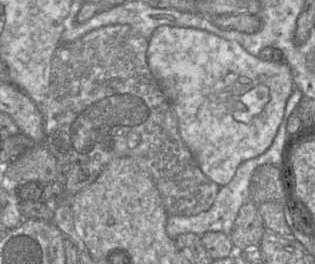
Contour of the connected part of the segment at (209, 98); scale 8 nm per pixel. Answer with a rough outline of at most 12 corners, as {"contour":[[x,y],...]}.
{"contour":[[159,26],[147,61],[220,187],[271,146],[294,89],[205,30]]}

